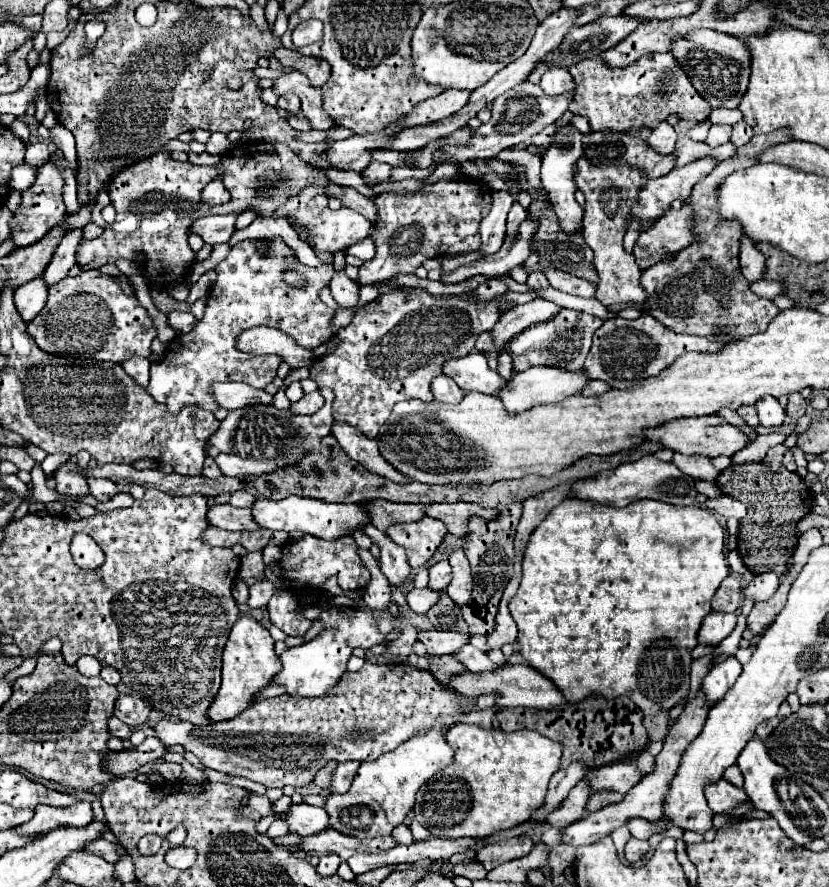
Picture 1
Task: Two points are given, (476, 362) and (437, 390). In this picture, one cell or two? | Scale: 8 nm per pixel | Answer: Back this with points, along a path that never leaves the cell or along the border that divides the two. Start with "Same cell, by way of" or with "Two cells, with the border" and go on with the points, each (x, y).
Two cells, with the border (442, 373), (452, 378), (467, 393)

